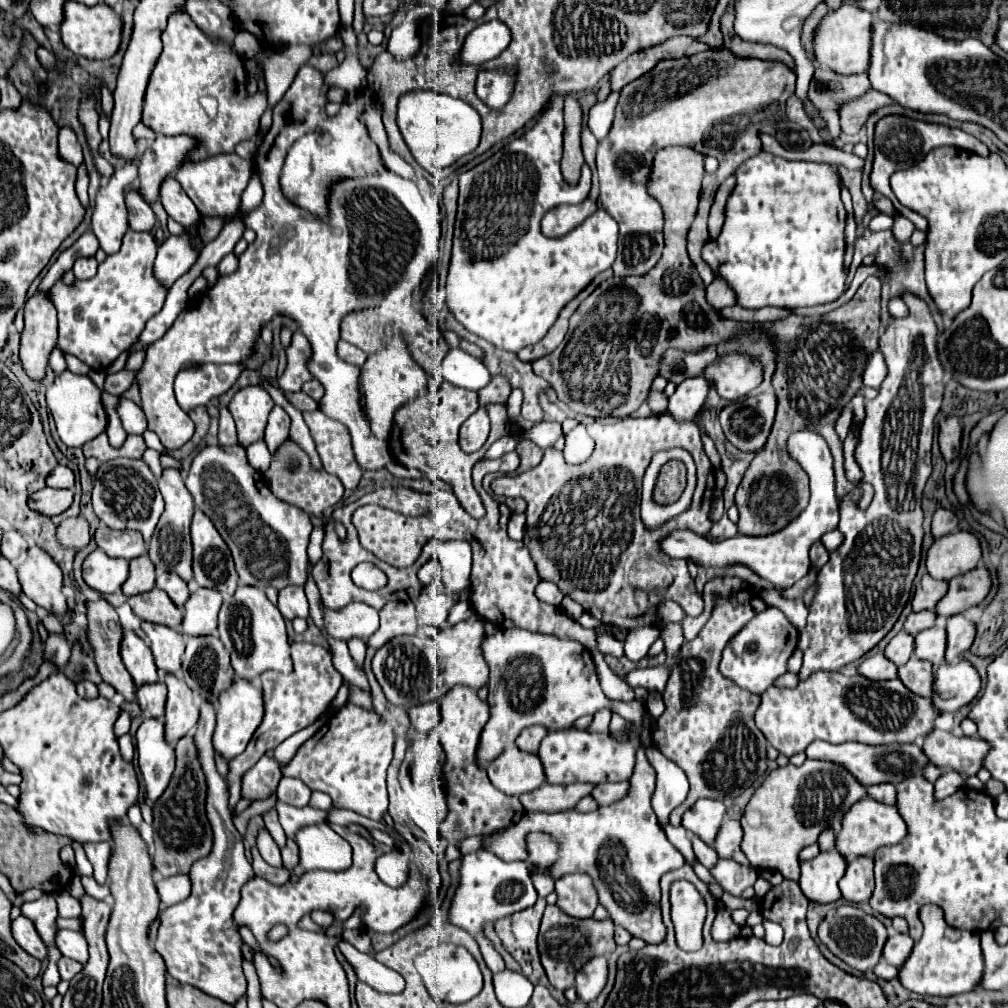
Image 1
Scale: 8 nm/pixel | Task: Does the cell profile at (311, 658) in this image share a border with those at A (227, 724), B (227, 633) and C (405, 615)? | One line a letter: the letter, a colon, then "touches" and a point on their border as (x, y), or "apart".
A: touches (257, 726)
B: touches (280, 671)
C: apart

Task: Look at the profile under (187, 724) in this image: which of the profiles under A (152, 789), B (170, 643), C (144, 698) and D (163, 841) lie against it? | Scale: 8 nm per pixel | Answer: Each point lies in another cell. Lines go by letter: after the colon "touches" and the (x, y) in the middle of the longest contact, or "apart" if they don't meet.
A: touches (164, 734)
B: touches (171, 673)
C: touches (164, 708)
D: touches (182, 737)

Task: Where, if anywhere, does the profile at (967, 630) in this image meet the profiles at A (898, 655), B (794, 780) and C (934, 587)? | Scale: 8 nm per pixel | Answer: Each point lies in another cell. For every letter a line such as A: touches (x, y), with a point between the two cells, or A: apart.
A: apart
B: apart
C: apart

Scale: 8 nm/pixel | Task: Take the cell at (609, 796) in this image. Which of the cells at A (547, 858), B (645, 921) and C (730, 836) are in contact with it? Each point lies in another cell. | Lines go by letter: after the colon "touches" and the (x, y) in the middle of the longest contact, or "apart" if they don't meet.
A: apart
B: touches (618, 799)
C: apart

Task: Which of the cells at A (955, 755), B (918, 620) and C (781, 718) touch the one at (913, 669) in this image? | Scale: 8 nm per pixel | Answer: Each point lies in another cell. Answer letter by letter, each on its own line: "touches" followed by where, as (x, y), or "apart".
A: apart
B: apart
C: touches (909, 689)

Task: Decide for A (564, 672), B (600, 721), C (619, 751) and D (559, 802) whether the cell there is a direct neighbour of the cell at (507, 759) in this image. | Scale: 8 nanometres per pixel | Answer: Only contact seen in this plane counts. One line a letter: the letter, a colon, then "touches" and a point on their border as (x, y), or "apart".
A: touches (492, 759)
B: apart
C: touches (542, 767)
D: touches (533, 790)

